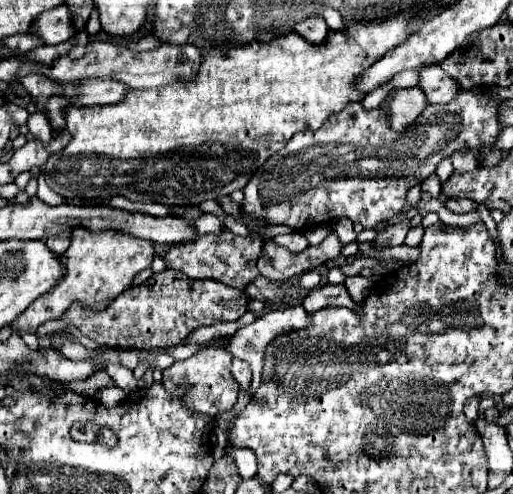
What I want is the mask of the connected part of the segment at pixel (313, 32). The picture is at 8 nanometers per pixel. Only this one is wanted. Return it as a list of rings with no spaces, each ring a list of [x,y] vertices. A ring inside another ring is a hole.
[[[322,17],[302,19],[300,23],[296,23],[294,31],[296,31],[298,35],[302,35],[308,43],[314,43],[314,45],[326,43],[328,33],[330,33],[330,29],[328,29],[328,25],[326,25],[326,21],[324,21]]]

